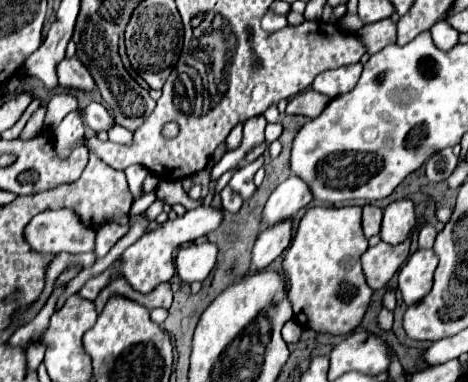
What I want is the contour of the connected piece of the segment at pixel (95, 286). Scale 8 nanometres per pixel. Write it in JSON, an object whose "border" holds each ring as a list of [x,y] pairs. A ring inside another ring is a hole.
{"border":[[[199,206],[195,210],[189,210],[185,212],[185,216],[181,218],[175,218],[175,220],[167,220],[163,222],[157,230],[149,232],[149,234],[143,234],[135,244],[131,244],[119,258],[117,264],[113,264],[111,268],[107,268],[103,274],[97,274],[93,278],[87,280],[87,284],[79,290],[79,296],[85,298],[85,300],[91,300],[95,302],[97,294],[115,278],[123,276],[129,286],[141,294],[149,294],[153,292],[153,288],[157,288],[159,284],[163,282],[169,282],[175,274],[173,270],[173,252],[175,248],[179,248],[181,244],[187,244],[187,242],[193,242],[205,234],[209,234],[211,230],[215,230],[219,224],[221,224],[221,218],[223,218],[223,212],[213,208],[213,206]]]}

